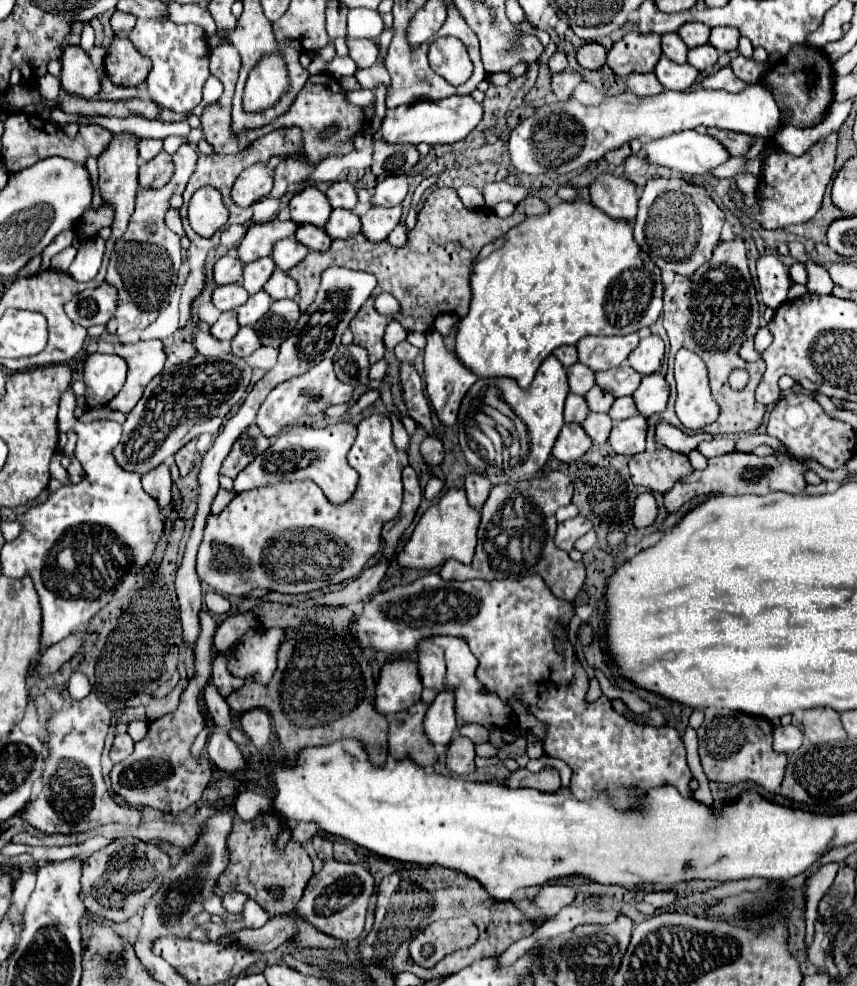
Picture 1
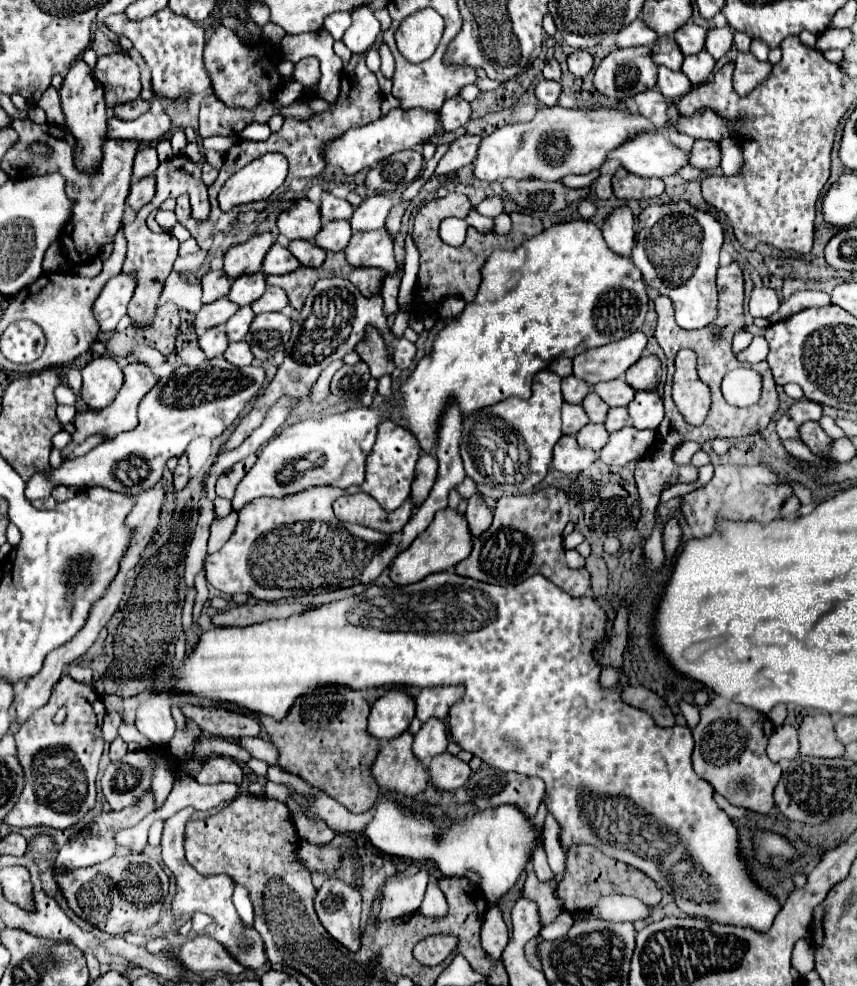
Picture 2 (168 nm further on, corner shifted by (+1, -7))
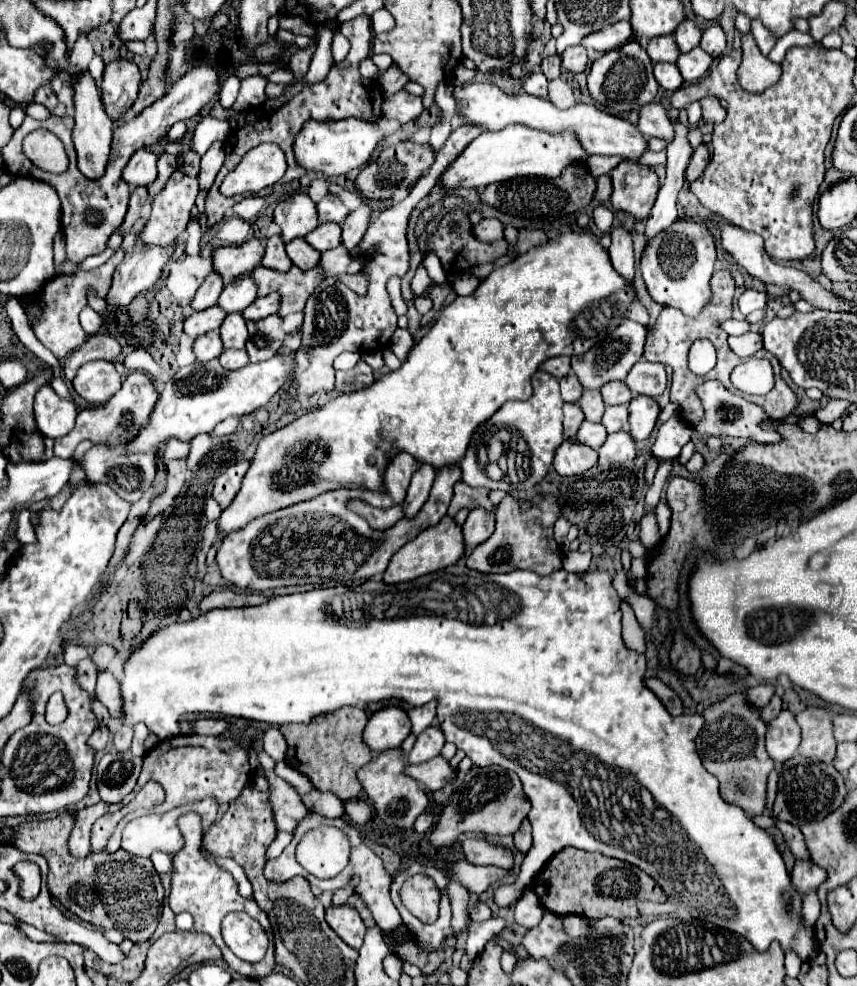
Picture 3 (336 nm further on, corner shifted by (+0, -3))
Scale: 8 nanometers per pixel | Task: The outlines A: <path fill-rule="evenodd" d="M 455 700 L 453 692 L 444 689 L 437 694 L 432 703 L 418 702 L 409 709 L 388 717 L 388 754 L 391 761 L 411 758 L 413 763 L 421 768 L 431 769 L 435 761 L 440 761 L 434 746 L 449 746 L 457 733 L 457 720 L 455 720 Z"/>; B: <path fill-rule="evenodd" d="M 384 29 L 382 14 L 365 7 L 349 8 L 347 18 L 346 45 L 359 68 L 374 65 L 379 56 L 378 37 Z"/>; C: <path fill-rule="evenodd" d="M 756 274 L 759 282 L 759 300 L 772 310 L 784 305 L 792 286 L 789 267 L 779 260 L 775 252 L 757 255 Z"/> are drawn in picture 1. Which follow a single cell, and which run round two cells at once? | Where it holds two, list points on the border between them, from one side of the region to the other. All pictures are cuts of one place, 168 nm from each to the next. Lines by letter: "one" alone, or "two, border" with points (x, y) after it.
A: two, border (429, 704), (424, 713), (421, 728), (434, 745)
B: two, border (346, 38), (368, 38), (376, 41)
C: one

